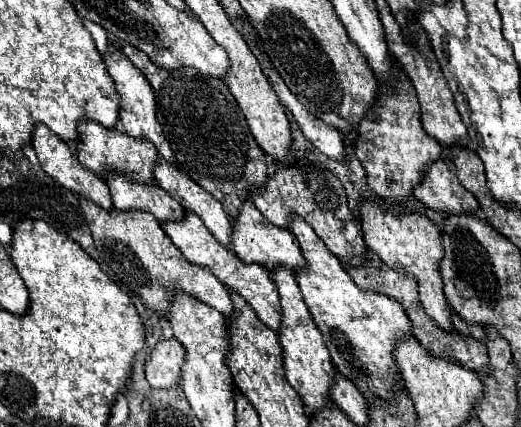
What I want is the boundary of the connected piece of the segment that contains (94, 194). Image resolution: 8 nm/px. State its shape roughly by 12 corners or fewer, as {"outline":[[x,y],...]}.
{"outline":[[47,125],[33,149],[61,187],[113,209],[107,183],[87,171]]}

